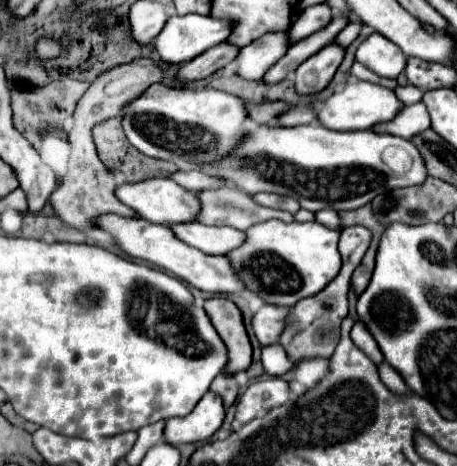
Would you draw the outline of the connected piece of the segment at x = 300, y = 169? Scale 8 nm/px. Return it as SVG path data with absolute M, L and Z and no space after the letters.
M309 123L301 127L267 127L259 125L255 127L243 143L231 153L225 161L219 161L213 167L203 167L207 173L223 177L237 187L241 187L247 193L279 193L289 195L299 201L303 209L309 209L313 213L321 209L359 209L367 203L371 203L379 193L393 191L397 187L411 187L421 185L423 179L427 179L427 165L421 157L421 153L415 149L415 145L403 137L395 137L389 133L375 133L375 131L331 131L323 125Z

